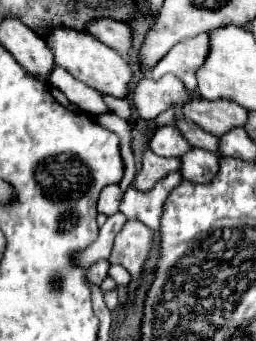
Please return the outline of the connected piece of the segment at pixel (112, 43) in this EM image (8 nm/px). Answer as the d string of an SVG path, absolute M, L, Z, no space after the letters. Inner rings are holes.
M98 18L88 24L86 32L96 36L106 46L120 52L124 58L130 58L132 50L132 30L126 22L116 22L112 18Z

